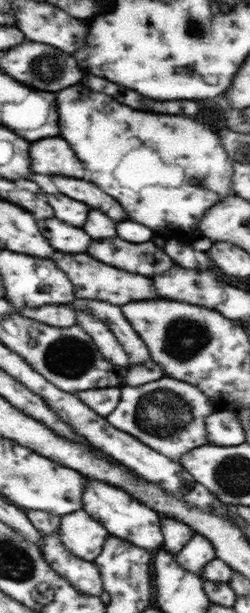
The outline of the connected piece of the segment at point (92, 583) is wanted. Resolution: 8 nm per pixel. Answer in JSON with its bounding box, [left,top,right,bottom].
[42,531,103,597]

